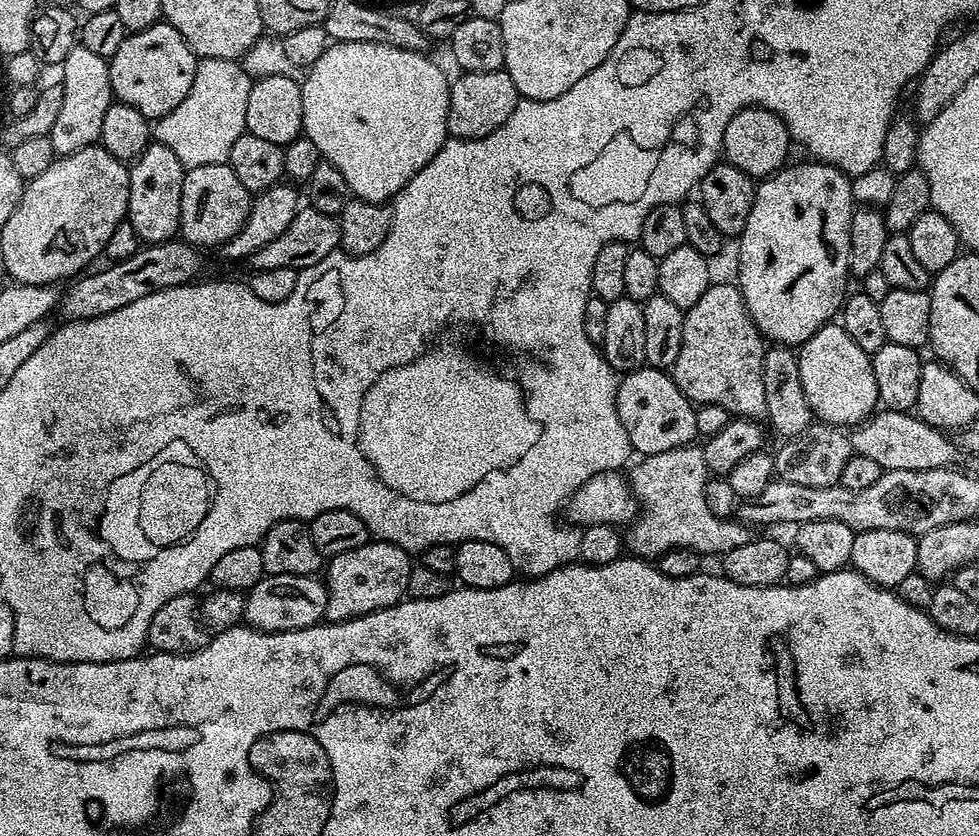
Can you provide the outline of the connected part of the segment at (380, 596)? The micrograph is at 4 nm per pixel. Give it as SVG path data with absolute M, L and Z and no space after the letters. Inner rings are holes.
M375 538L358 546L358 550L331 557L326 564L328 576L323 577L323 582L328 588L325 617L332 622L353 620L399 604L405 599L413 566L413 557L406 550Z

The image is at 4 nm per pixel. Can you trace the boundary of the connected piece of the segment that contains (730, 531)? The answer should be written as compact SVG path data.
M695 443L684 444L680 448L671 448L670 450L662 450L658 454L650 454L649 456L637 459L637 464L631 465L632 472L630 471L630 483L632 486L632 493L636 496L636 502L638 505L638 511L631 521L630 527L632 529L626 532L626 548L633 557L636 558L659 558L662 554L666 554L671 548L689 548L695 552L700 553L701 557L708 558L708 556L716 556L716 558L723 557L724 553L734 550L734 546L746 546L746 542L750 542L754 539L754 532L749 525L741 522L736 518L725 518L722 516L715 516L710 512L708 506L706 506L706 486L710 479L710 473L706 466L706 458L704 457L703 447L697 446Z

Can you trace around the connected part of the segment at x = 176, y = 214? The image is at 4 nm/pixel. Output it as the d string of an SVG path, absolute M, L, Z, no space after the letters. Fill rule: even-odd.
M151 141L129 165L127 217L144 244L168 241L180 229L181 196L186 169L168 146Z

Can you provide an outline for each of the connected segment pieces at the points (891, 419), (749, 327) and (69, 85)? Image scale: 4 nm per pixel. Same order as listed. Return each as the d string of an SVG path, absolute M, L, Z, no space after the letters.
M877 411L857 425L849 436L853 451L859 456L873 459L883 471L947 468L957 465L959 458L962 458L960 449L947 433L930 427L912 412Z
M713 283L684 315L680 352L765 352L766 344L735 284Z
M79 46L72 48L70 54L66 54L59 72L58 83L62 90L62 106L59 107L58 118L47 136L53 144L55 155L62 157L74 154L83 148L93 147L99 141L102 121L106 118L106 110L114 103L114 97L108 61L90 50Z

